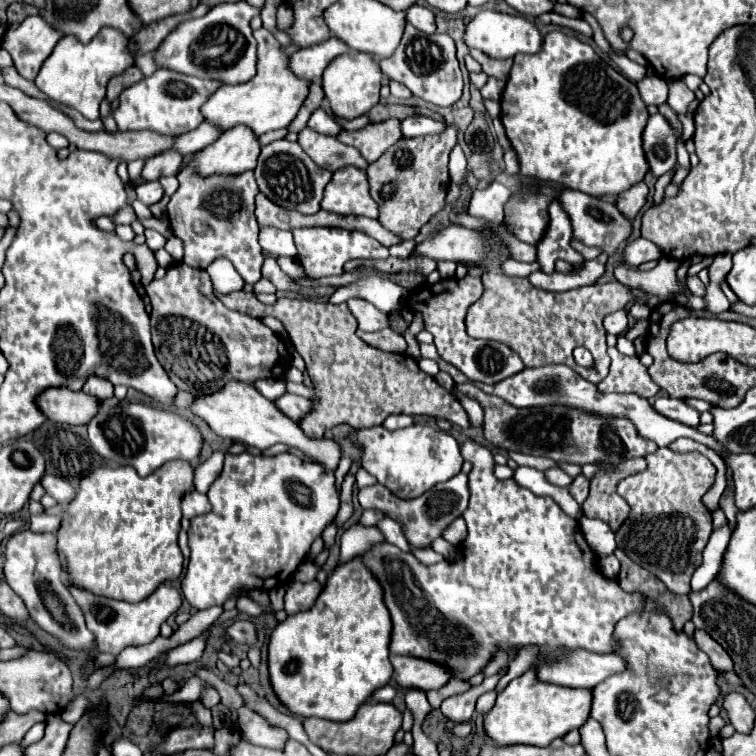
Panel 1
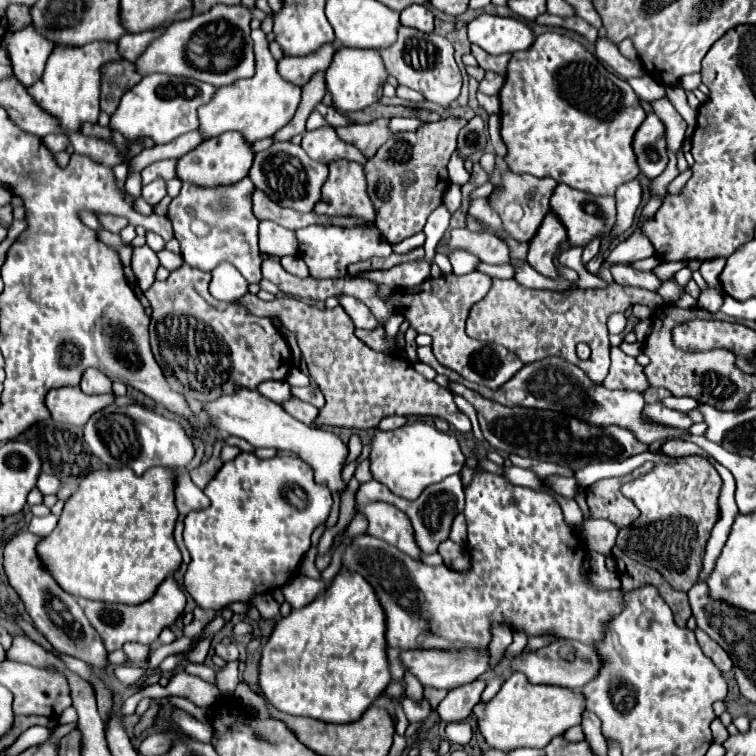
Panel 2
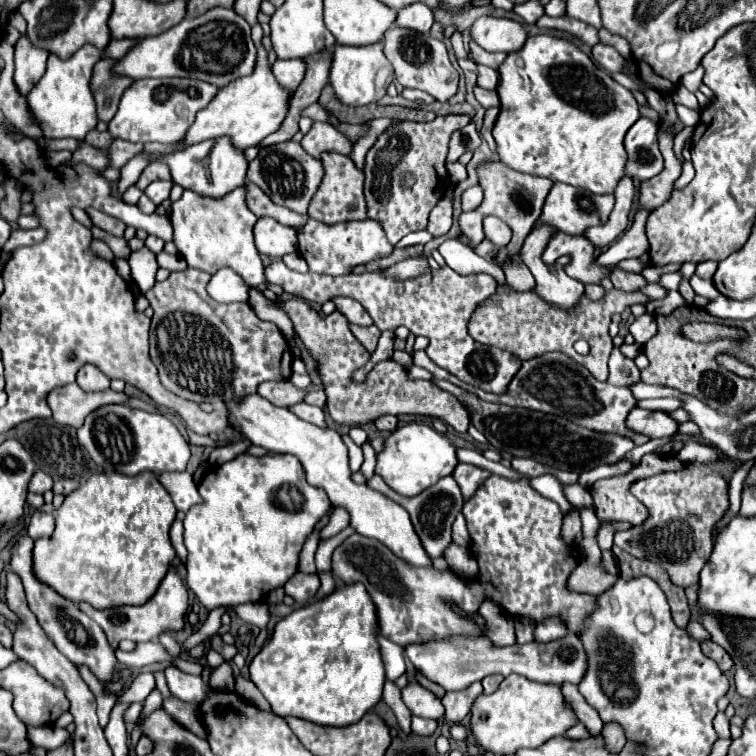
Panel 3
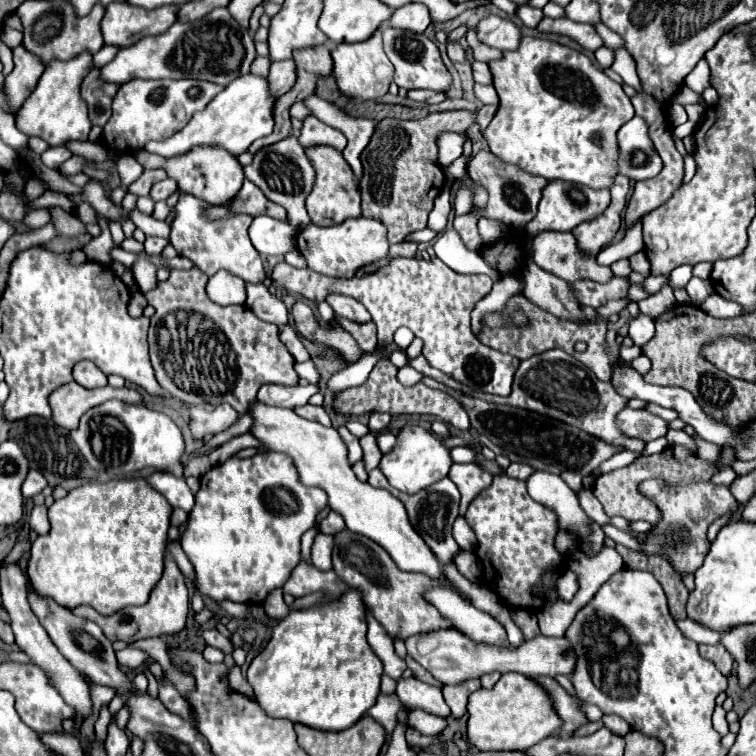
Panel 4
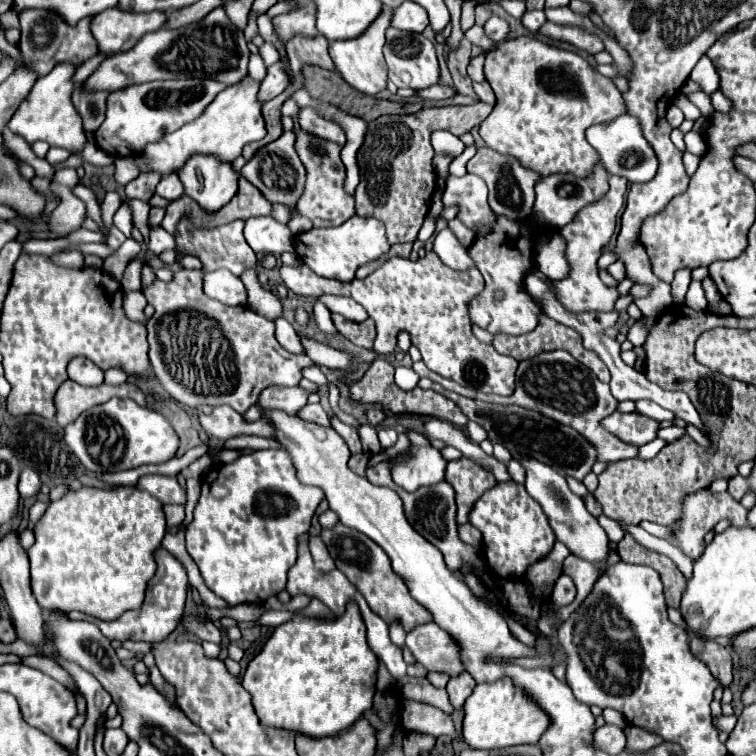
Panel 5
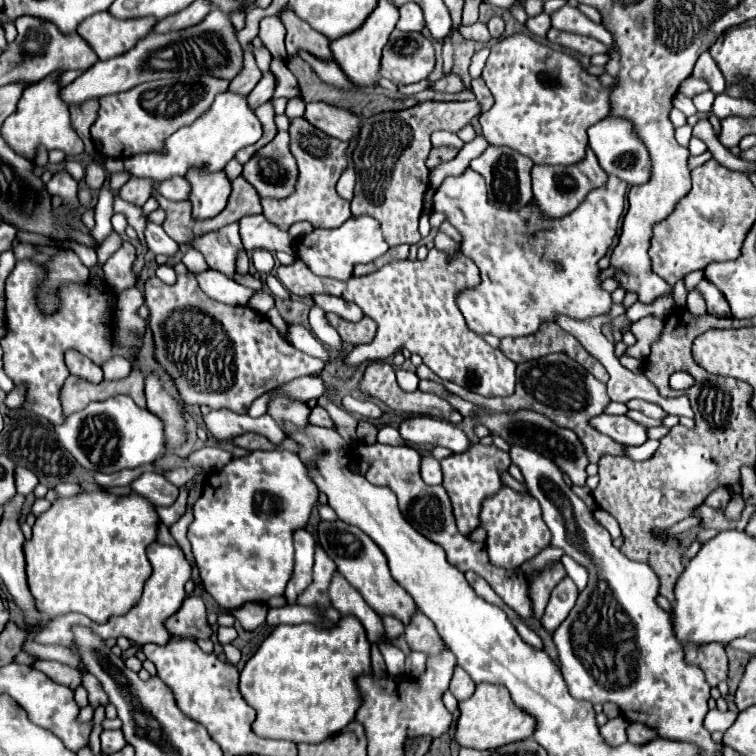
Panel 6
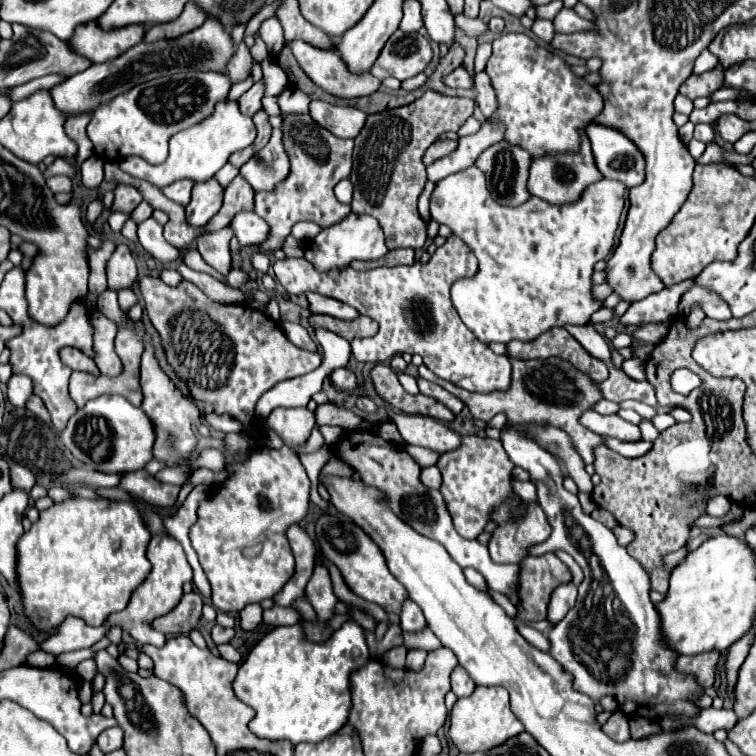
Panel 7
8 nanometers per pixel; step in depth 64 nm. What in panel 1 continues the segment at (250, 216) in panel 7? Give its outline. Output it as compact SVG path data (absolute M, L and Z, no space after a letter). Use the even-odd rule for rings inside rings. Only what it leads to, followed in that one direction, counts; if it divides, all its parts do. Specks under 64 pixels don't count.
M260 228L260 246L272 256L296 256L292 232L278 228Z

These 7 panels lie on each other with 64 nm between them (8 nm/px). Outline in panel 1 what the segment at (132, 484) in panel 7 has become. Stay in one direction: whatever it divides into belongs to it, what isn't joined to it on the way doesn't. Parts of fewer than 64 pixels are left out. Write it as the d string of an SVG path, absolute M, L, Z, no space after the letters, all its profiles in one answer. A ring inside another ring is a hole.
M192 490L192 492L186 492L186 496L182 498L182 514L186 520L190 520L192 516L198 516L198 514L206 514L210 512L210 502L208 502L208 496L206 494L200 494L198 490Z

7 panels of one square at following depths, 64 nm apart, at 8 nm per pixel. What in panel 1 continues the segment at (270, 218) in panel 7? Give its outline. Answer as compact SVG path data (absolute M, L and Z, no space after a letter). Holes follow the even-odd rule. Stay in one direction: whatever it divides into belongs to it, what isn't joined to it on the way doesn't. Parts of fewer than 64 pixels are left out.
M340 168L340 172L334 172L328 188L324 190L320 208L340 216L378 216L378 204L372 200L366 172L360 168Z

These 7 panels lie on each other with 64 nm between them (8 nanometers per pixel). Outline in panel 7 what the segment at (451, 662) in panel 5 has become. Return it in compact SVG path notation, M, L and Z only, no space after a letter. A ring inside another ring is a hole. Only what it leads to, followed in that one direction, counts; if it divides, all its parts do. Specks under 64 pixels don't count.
M404 600L404 604L402 604L400 626L406 632L416 632L416 630L420 630L420 628L426 626L424 614L420 612L420 608L416 604L412 604L412 600Z

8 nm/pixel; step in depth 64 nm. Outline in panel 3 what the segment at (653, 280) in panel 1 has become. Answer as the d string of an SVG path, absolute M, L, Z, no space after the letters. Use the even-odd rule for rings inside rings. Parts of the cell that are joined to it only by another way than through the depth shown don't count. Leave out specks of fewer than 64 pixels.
M616 267L613 268L613 273L610 276L612 286L616 290L622 290L622 292L634 292L638 290L640 286L646 284L646 280L638 273L631 273Z

